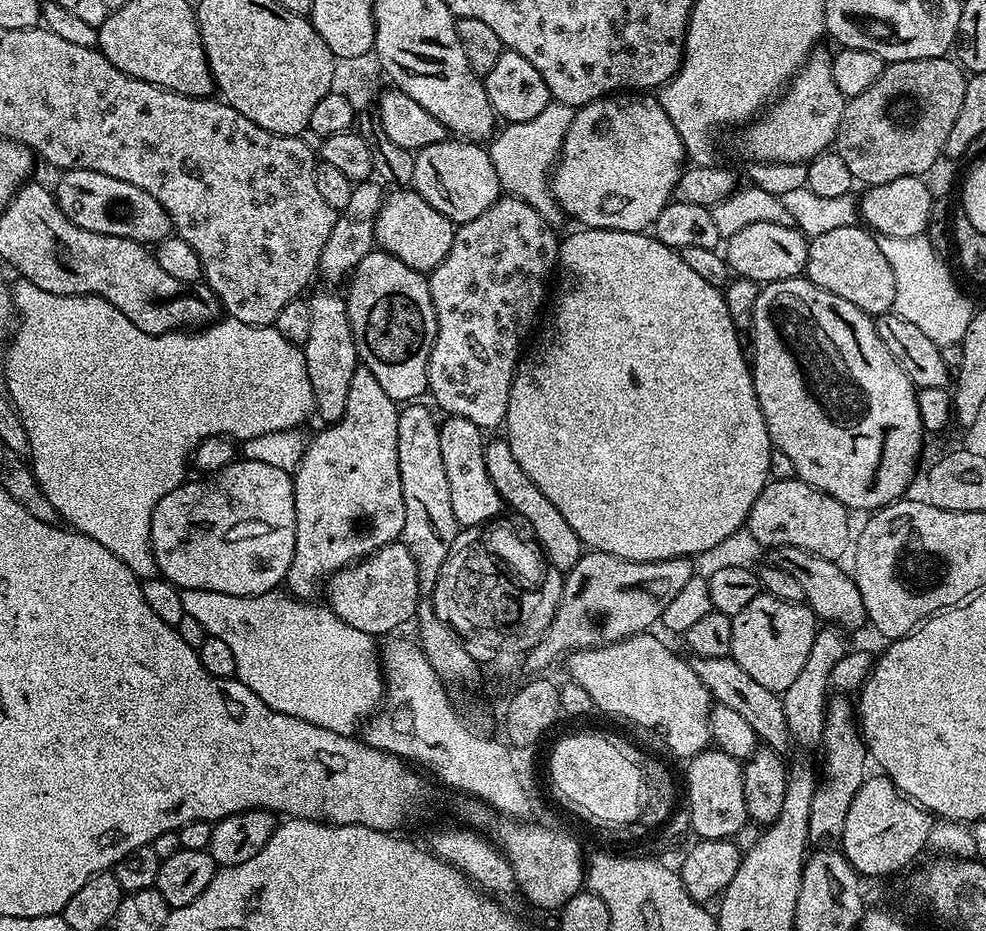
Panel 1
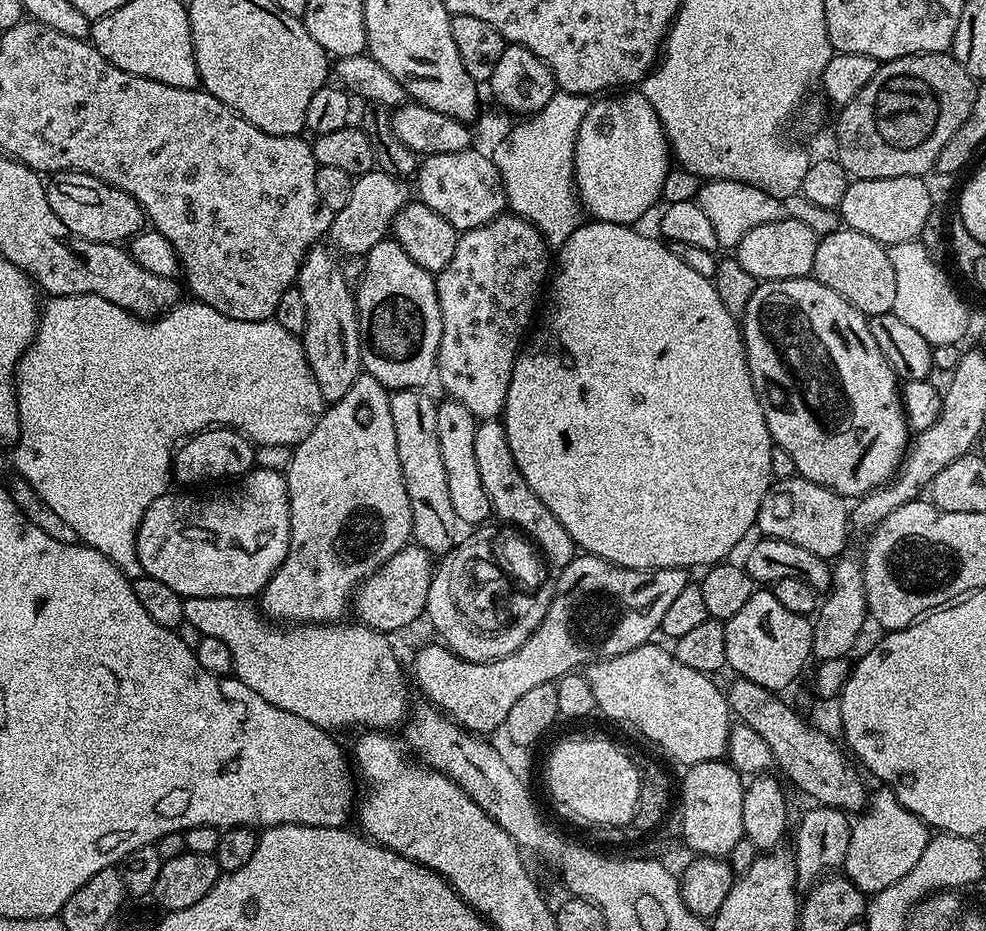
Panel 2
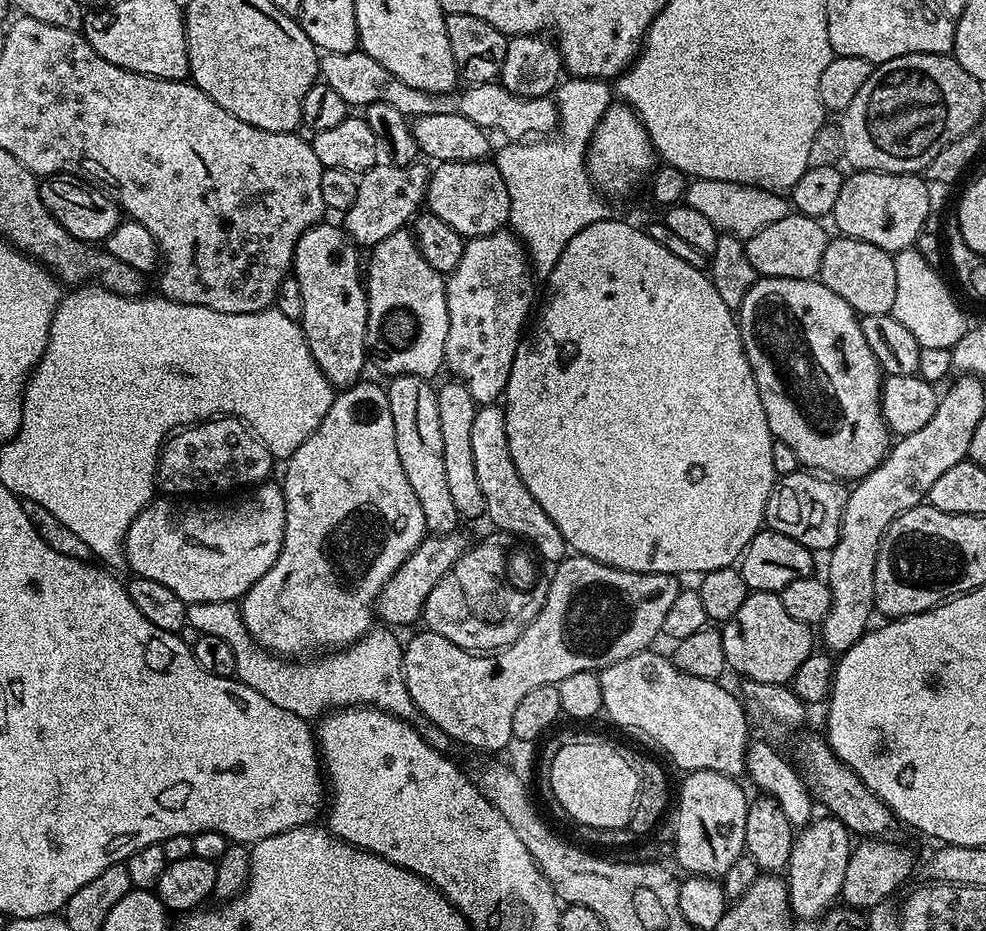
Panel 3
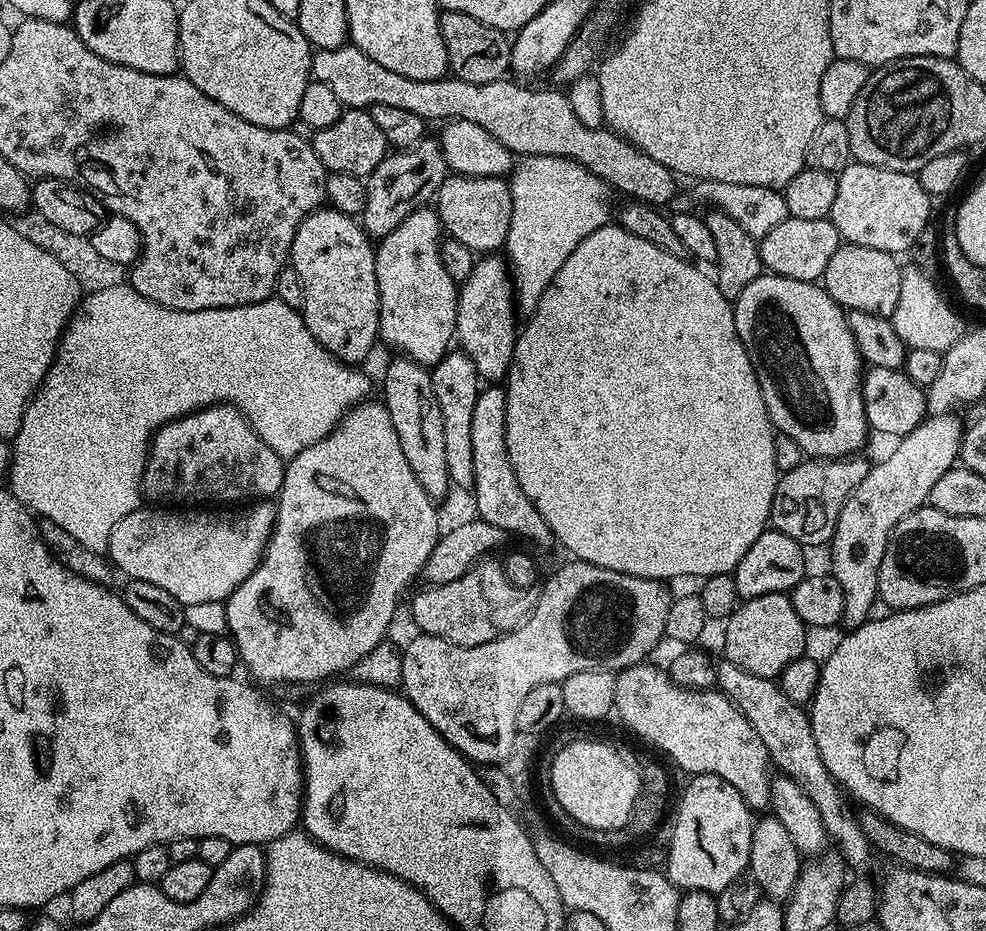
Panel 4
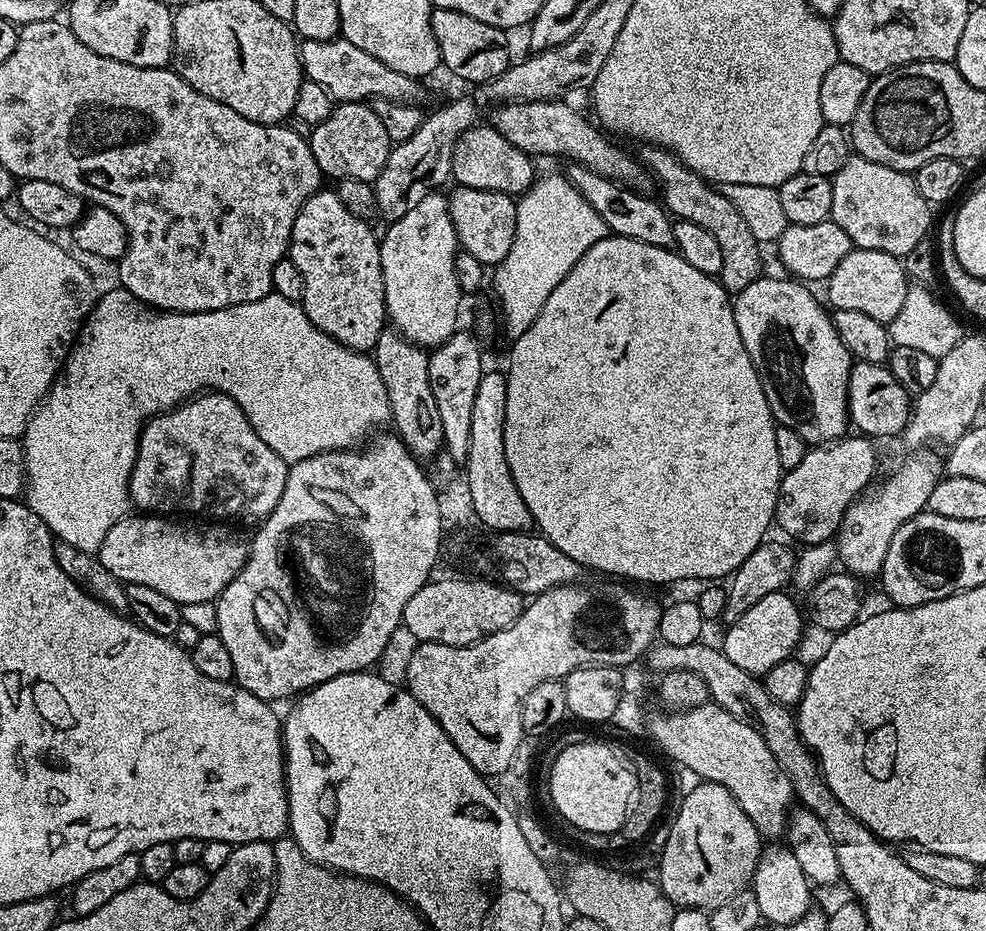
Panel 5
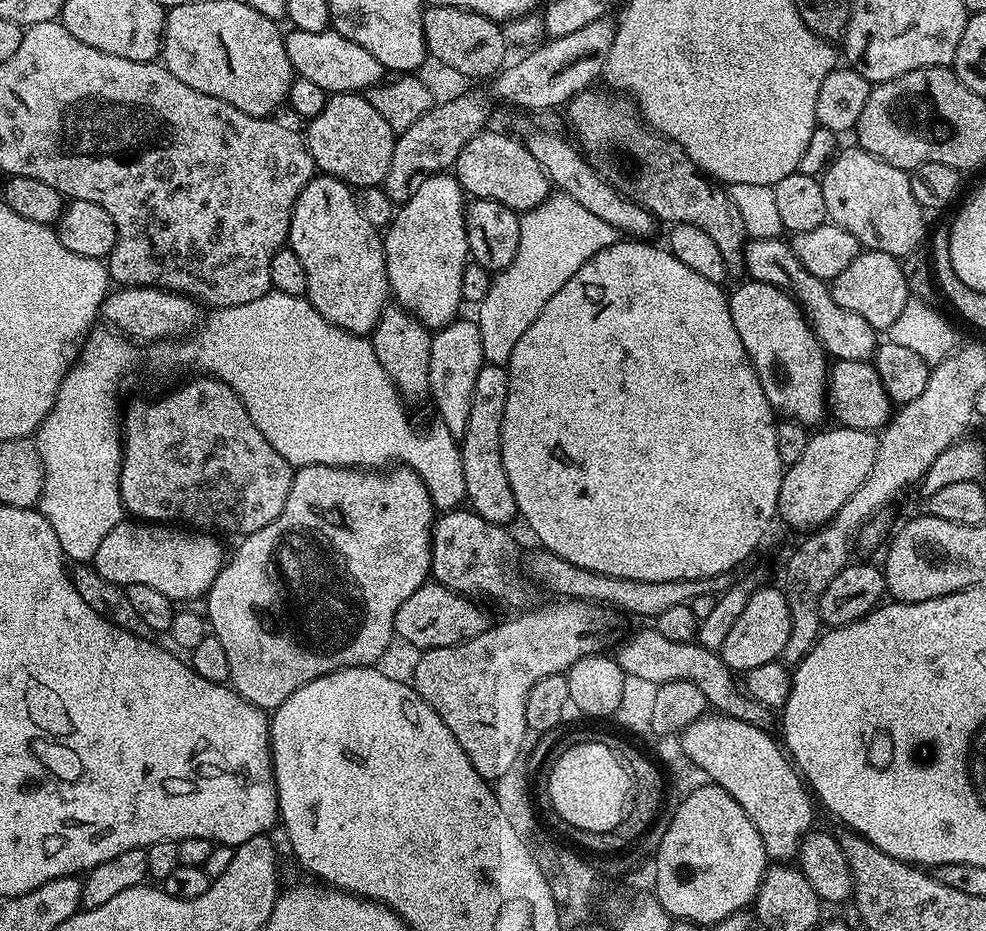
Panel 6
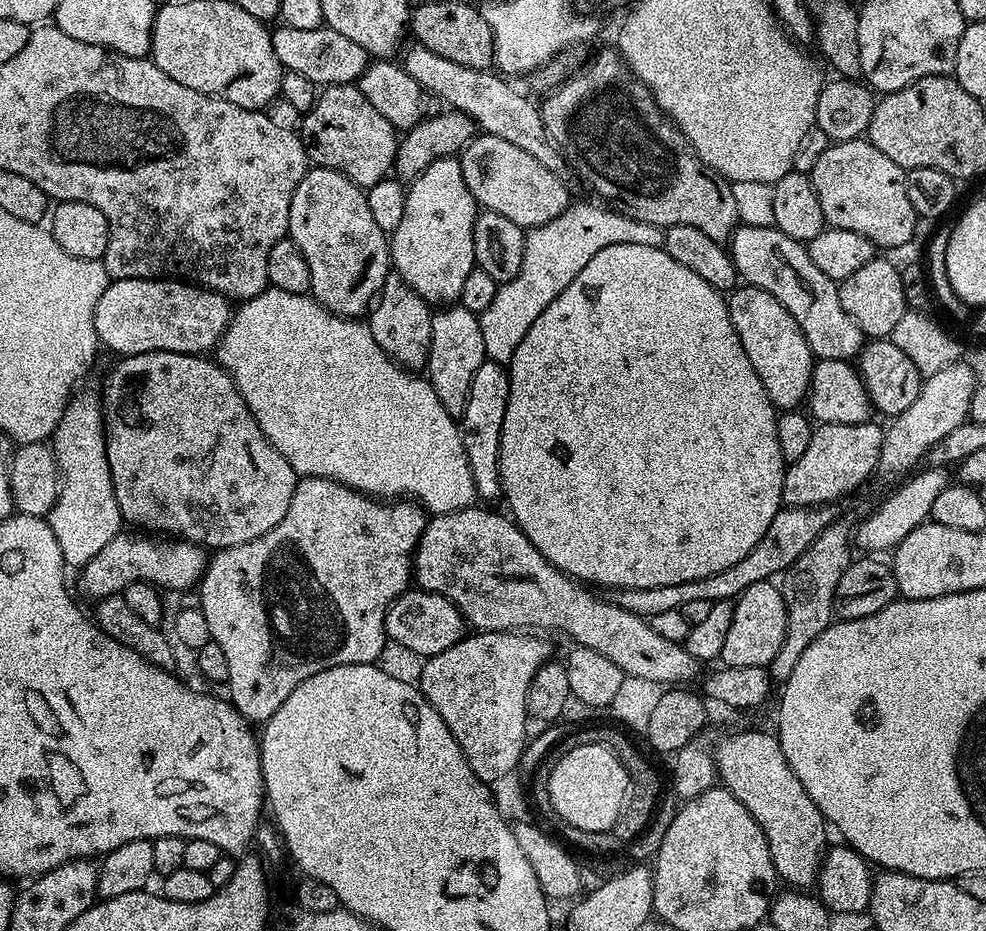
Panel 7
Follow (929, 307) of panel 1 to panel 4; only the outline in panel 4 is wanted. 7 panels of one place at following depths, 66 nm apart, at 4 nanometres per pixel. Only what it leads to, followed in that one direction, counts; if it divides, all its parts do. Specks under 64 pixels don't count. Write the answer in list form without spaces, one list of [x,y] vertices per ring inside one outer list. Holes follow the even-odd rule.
[[[913,266],[902,271],[902,290],[898,294],[898,306],[892,311],[891,322],[905,349],[934,350],[943,353],[958,338],[964,335],[966,325],[960,321],[960,316],[944,301],[942,293],[936,289],[935,279],[931,275]]]

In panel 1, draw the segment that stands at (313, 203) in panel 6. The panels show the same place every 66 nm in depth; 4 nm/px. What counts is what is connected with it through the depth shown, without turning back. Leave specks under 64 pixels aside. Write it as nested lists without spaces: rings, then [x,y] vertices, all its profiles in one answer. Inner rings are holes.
[[[316,292],[307,297],[310,306],[310,338],[302,346],[306,358],[306,374],[310,374],[310,390],[314,390],[315,415],[324,419],[325,425],[337,424],[346,414],[346,398],[350,398],[350,378],[354,378],[354,370],[358,367],[356,343],[350,330],[348,305],[343,295],[335,296],[332,292]]]

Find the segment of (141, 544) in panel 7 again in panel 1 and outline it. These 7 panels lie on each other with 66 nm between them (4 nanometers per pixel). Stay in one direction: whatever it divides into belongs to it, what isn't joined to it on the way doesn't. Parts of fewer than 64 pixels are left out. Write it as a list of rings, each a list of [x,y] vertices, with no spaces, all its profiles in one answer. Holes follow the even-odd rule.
[[[237,458],[231,464],[227,464],[222,472],[209,475],[207,478],[200,478],[204,480],[189,479],[187,482],[179,484],[174,490],[170,490],[170,494],[166,494],[166,498],[162,498],[162,502],[158,502],[158,506],[154,506],[154,514],[150,522],[152,557],[156,560],[157,573],[181,590],[189,588],[190,590],[210,590],[218,594],[257,596],[263,592],[279,589],[292,565],[294,538],[296,537],[292,478],[292,472],[278,470],[278,466],[270,466],[266,462],[254,462],[253,460]]]

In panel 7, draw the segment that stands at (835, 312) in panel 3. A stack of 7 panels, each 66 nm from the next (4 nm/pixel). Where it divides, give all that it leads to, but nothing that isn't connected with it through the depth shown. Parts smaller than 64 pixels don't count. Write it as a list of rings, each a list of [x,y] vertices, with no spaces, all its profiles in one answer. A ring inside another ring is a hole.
[[[751,286],[737,287],[727,301],[730,322],[734,322],[742,350],[746,350],[746,358],[750,358],[772,405],[778,410],[799,409],[808,394],[814,357],[790,310],[786,310],[774,294]]]

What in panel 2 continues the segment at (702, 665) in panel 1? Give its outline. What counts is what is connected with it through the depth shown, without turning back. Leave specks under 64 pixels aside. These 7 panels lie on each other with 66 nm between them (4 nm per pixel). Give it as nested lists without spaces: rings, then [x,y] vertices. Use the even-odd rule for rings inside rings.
[[[739,678],[733,679],[732,689],[727,689],[728,706],[739,723],[750,726],[750,730],[765,740],[770,746],[775,767],[788,775],[787,783],[801,788],[817,805],[837,808],[849,814],[864,811],[869,799],[869,789],[864,789],[860,776],[844,758],[846,752],[839,743],[835,744],[826,733],[812,724],[807,724],[777,693]]]

